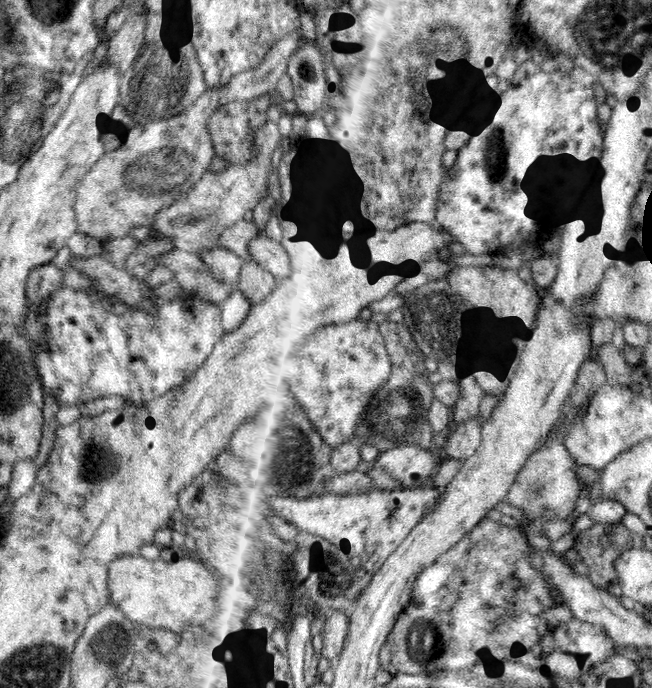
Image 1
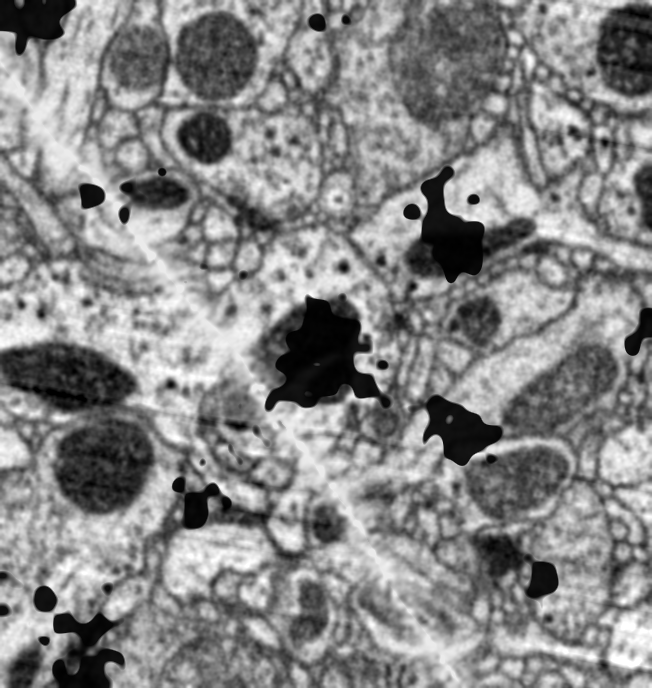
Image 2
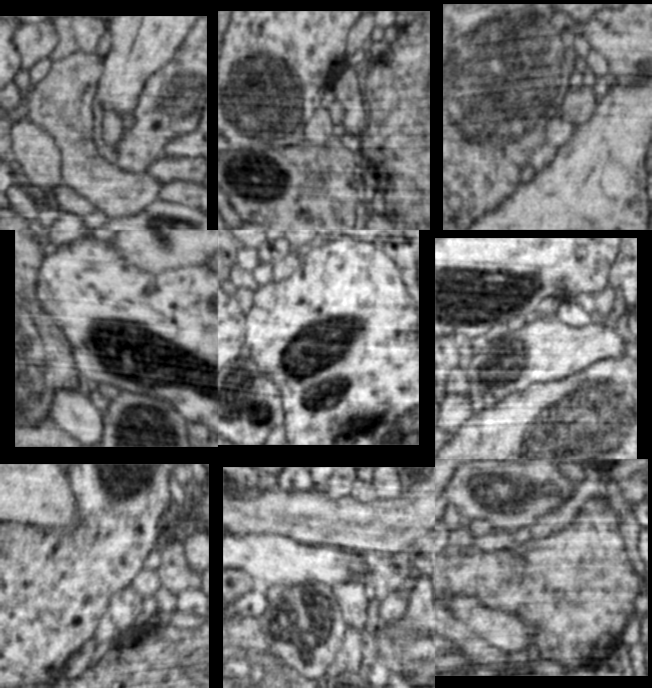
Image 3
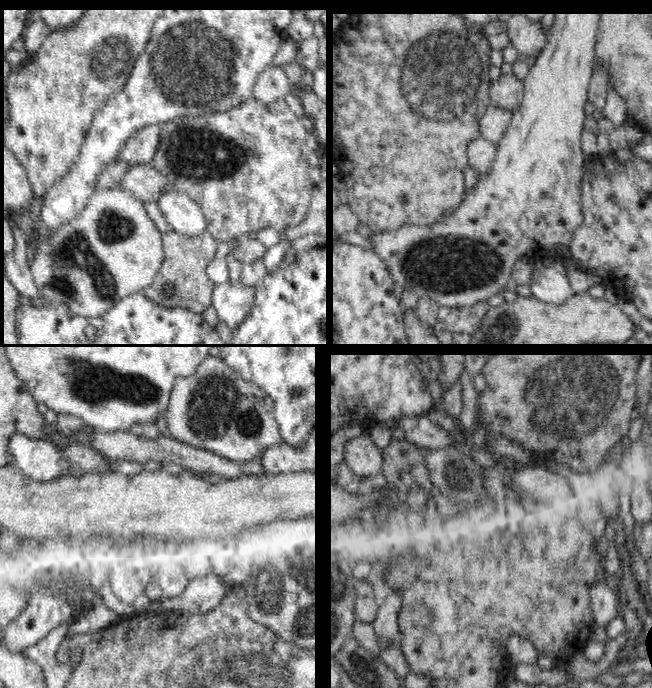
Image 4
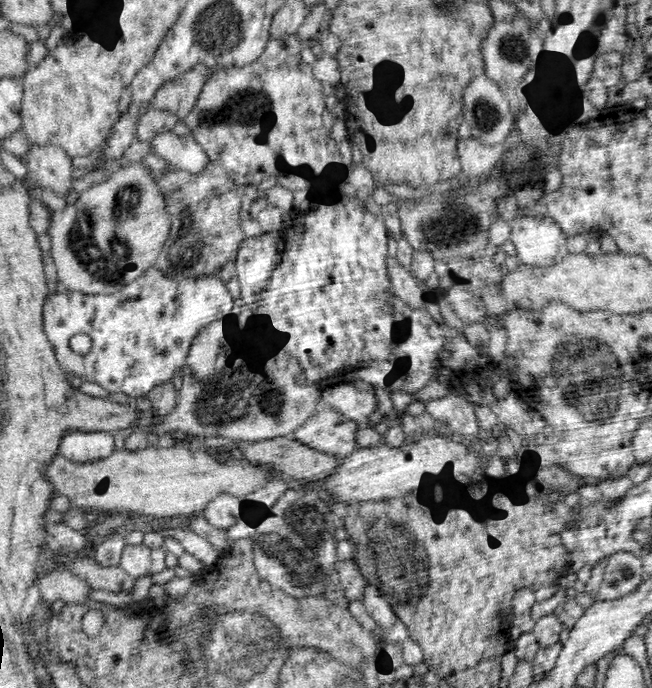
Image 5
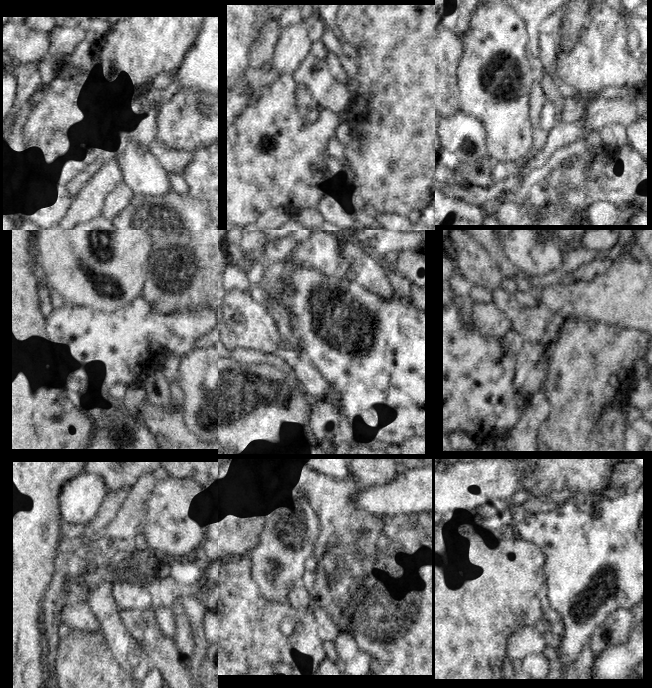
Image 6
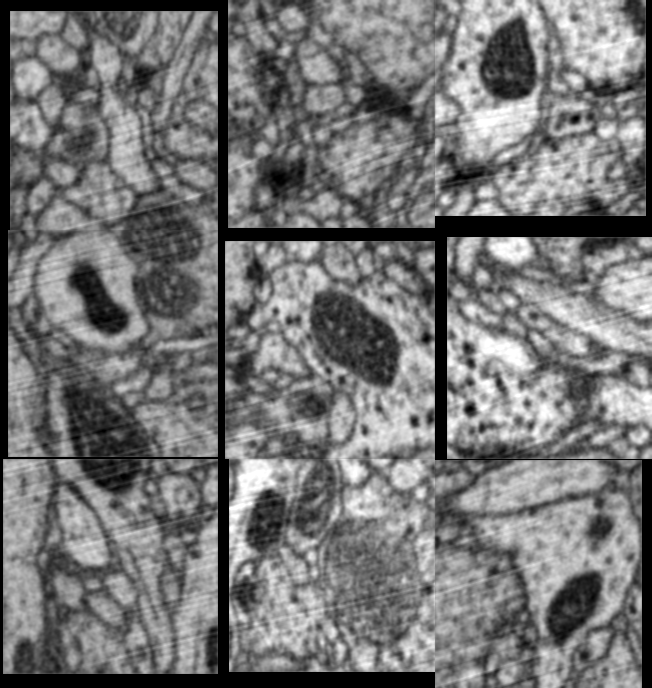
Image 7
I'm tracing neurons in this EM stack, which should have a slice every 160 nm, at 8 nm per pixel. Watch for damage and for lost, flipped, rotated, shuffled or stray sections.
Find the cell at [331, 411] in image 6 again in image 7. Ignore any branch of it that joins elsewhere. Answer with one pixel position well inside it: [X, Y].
[343, 415]

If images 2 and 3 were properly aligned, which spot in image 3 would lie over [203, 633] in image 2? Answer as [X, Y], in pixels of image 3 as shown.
[202, 645]

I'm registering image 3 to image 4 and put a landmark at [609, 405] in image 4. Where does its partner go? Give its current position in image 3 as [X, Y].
[624, 440]

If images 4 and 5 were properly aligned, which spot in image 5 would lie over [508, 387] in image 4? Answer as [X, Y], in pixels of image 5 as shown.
[518, 357]

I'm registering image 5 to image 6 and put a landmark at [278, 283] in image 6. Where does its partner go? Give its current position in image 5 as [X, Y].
[297, 254]

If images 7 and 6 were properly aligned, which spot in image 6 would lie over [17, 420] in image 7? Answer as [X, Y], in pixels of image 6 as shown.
[29, 404]

